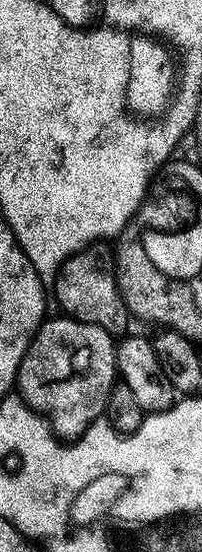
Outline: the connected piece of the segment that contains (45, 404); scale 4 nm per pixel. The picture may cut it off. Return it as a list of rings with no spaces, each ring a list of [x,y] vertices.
[[[58,316],[35,330],[19,364],[17,393],[30,409],[46,416],[60,438],[73,439],[107,412],[107,400],[117,384],[117,341],[101,327]]]

